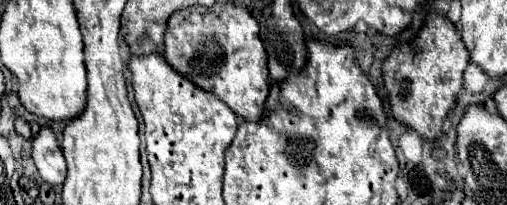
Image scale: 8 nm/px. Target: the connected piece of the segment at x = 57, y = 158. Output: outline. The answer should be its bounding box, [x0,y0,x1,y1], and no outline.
[31,126,67,186]

